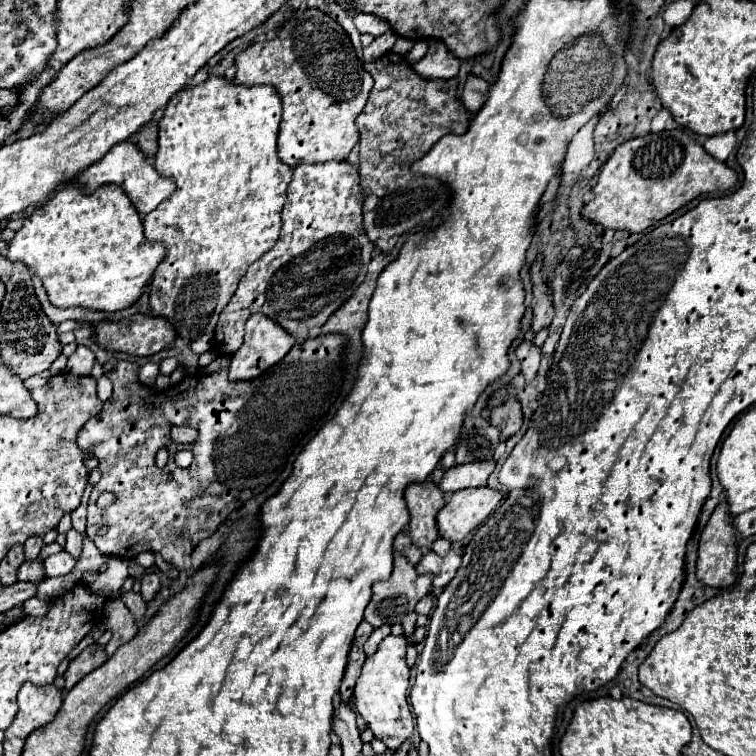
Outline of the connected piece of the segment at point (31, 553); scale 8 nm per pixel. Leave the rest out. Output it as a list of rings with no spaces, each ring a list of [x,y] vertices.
[[[34,537],[34,539],[28,539],[26,543],[24,543],[24,557],[26,559],[34,559],[34,557],[38,557],[38,553],[40,553],[40,549],[42,549],[42,539],[40,537]]]

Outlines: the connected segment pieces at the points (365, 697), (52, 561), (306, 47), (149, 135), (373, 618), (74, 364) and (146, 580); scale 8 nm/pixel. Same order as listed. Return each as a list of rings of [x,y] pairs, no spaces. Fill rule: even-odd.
[[[388,635],[380,649],[366,659],[362,675],[354,687],[354,707],[356,713],[364,719],[366,727],[380,739],[388,749],[398,749],[412,733],[412,715],[408,709],[406,693],[410,685],[410,667],[406,663],[406,639],[404,635]]]
[[[60,551],[56,555],[50,555],[44,561],[44,571],[46,571],[48,579],[52,579],[52,577],[64,577],[64,575],[72,573],[74,565],[76,565],[76,559],[68,551]]]
[[[306,9],[304,13],[292,15],[282,27],[276,39],[250,45],[246,51],[236,55],[236,85],[274,85],[282,105],[282,123],[278,133],[278,157],[282,163],[296,167],[302,163],[324,163],[324,161],[344,161],[348,153],[358,143],[358,129],[354,125],[356,115],[364,109],[368,93],[372,89],[372,77],[362,69],[356,51],[350,43],[346,31],[320,9]]]
[[[146,123],[144,127],[140,127],[132,141],[136,143],[136,147],[148,157],[148,159],[154,159],[156,155],[156,149],[158,149],[158,127],[154,123]]]
[[[400,553],[394,555],[394,571],[390,575],[388,581],[382,581],[382,583],[374,583],[372,585],[372,601],[368,603],[366,607],[366,613],[364,613],[364,619],[368,623],[372,623],[374,627],[380,627],[380,625],[394,625],[394,623],[402,623],[402,619],[414,611],[414,605],[424,597],[428,595],[432,587],[432,575],[418,575],[416,569],[408,563],[408,559],[404,559]]]
[[[78,345],[76,353],[74,353],[72,357],[68,357],[66,371],[68,371],[68,373],[74,373],[74,375],[90,375],[94,363],[96,363],[94,353],[92,353],[88,347]]]
[[[146,573],[140,583],[142,583],[142,591],[140,593],[142,593],[144,601],[150,601],[156,595],[156,591],[160,589],[160,579],[158,579],[156,573]]]

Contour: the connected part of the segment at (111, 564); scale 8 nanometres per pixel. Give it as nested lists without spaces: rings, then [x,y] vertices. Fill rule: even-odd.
[[[108,557],[106,565],[106,571],[102,571],[98,579],[90,583],[90,589],[102,595],[114,595],[128,577],[128,561],[120,557]]]

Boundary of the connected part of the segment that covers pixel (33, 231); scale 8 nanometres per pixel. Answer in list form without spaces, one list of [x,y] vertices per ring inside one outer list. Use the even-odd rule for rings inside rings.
[[[115,184],[98,187],[94,193],[84,193],[84,189],[76,185],[60,189],[40,207],[40,211],[36,209],[30,217],[24,219],[22,229],[16,231],[8,245],[8,259],[28,265],[34,275],[40,277],[52,305],[78,305],[98,311],[118,311],[132,305],[142,295],[144,285],[150,281],[164,255],[166,249],[162,245],[150,245],[146,241],[136,209],[124,191]]]

